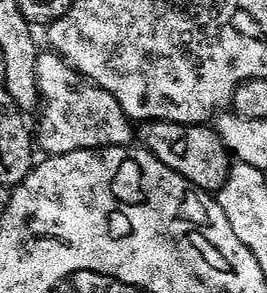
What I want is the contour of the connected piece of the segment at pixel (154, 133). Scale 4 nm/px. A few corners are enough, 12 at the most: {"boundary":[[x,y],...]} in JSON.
{"boundary":[[145,121],[137,141],[188,186],[217,191],[233,158],[210,124]]}

